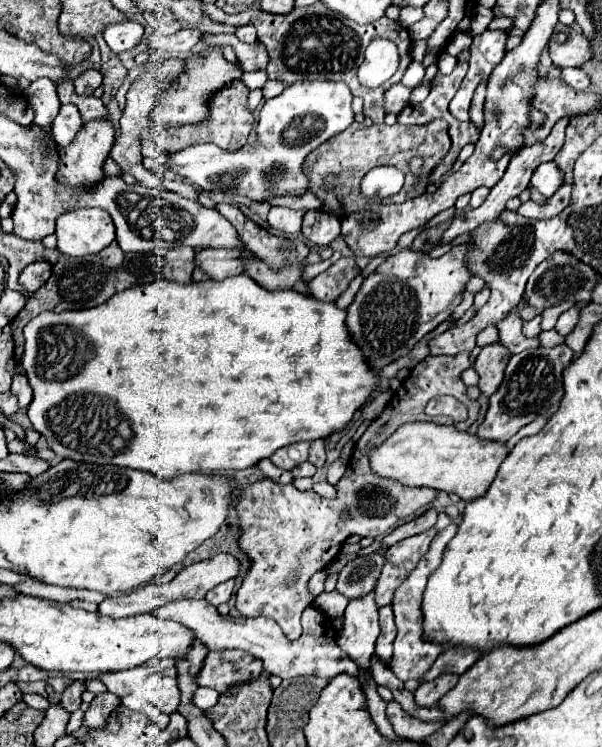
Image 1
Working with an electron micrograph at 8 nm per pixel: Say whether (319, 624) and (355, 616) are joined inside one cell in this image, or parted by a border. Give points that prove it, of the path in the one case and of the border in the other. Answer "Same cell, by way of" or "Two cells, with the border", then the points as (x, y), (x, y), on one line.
Two cells, with the border (338, 633), (337, 643), (340, 645), (340, 648), (342, 648), (342, 650), (348, 655), (348, 658), (356, 663), (356, 666), (358, 666), (359, 671)

